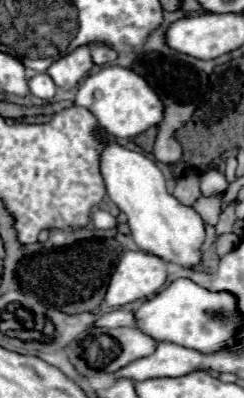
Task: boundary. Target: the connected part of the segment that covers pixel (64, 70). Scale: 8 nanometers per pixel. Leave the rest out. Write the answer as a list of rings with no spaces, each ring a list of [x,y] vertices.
[[[77,48],[77,52],[71,52],[69,56],[63,56],[61,60],[53,62],[47,70],[47,74],[53,78],[55,86],[61,90],[71,90],[79,84],[83,76],[89,74],[93,68],[89,48]]]

